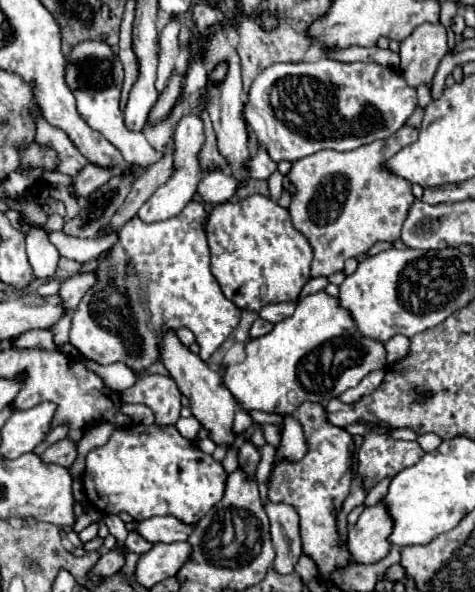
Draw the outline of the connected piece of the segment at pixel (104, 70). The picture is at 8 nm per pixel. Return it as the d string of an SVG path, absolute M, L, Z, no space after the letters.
M80 42L72 48L72 54L66 62L66 82L76 96L80 116L94 128L100 130L120 152L122 156L134 164L148 168L160 160L164 154L148 144L142 132L132 132L124 126L124 114L120 110L120 88L122 88L122 64L114 50L106 42Z

